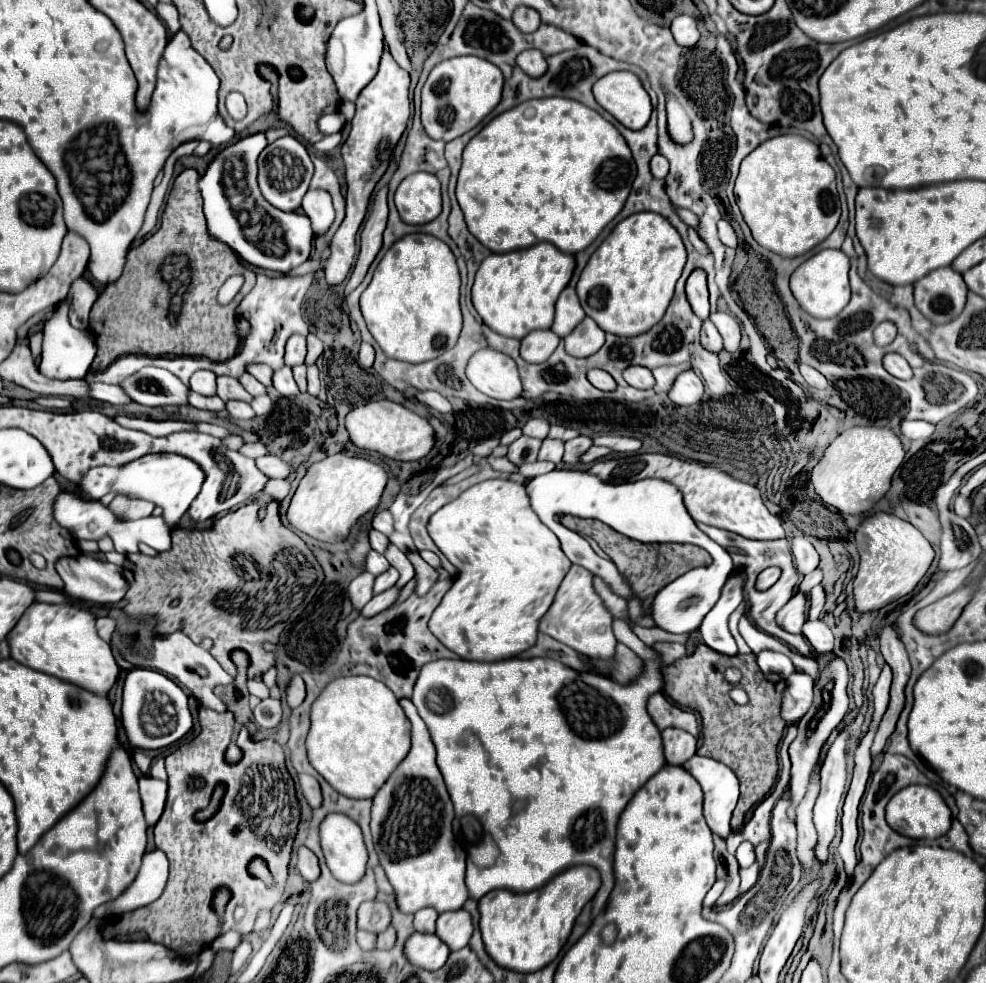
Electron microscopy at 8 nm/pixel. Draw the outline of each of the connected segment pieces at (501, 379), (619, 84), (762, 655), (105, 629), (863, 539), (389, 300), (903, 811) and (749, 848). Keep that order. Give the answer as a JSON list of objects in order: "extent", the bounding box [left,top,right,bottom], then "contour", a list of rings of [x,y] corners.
[{"extent":[467,348,523,400],"contour":[[[483,348],[473,354],[467,364],[467,378],[477,390],[497,400],[519,398],[523,390],[513,358],[493,348]]]},{"extent":[593,72,651,130],"contour":[[[611,72],[593,86],[593,96],[617,122],[641,130],[651,116],[651,98],[633,72]]]},{"extent":[757,650,795,678],"contour":[[[763,650],[763,652],[759,652],[759,654],[757,654],[757,666],[761,668],[761,672],[763,672],[763,674],[775,672],[775,674],[781,674],[783,678],[795,672],[793,662],[791,662],[785,654],[769,652],[769,650]]]},{"extent":[96,616,116,646],"contour":[[[110,616],[98,617],[96,619],[96,628],[99,636],[102,635],[102,638],[108,640],[108,643],[112,646],[111,637],[116,628],[115,620]]]},{"extent":[853,512,935,612],"contour":[[[877,512],[865,518],[857,532],[855,532],[857,550],[861,556],[859,572],[853,580],[853,594],[855,594],[855,608],[857,612],[873,612],[881,610],[893,600],[899,600],[915,590],[921,578],[927,574],[935,552],[925,536],[911,526],[909,522],[897,518],[895,514]]]},{"extent":[361,234,463,362],"contour":[[[407,234],[387,250],[373,272],[371,284],[361,294],[361,312],[369,332],[389,358],[427,362],[457,344],[463,322],[459,286],[459,268],[451,248],[429,234]]]},{"extent":[887,786,951,838],"contour":[[[907,786],[905,790],[899,790],[889,806],[887,806],[887,822],[889,826],[893,826],[893,830],[897,830],[899,834],[905,834],[909,838],[939,838],[943,834],[947,834],[949,826],[951,826],[951,810],[945,804],[945,800],[941,798],[941,794],[929,786]]]},{"extent":[737,841,755,866],"contour":[[[744,841],[737,848],[737,860],[739,864],[745,864],[745,866],[751,866],[755,862],[755,851],[754,846],[751,842]]]}]

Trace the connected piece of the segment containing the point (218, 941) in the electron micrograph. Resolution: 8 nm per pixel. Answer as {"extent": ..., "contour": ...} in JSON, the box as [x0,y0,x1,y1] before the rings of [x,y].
{"extent":[211,930,241,952],"contour":[[[229,930],[229,932],[225,932],[225,934],[221,934],[221,936],[217,936],[215,940],[213,940],[213,944],[211,944],[211,948],[215,950],[215,952],[219,952],[219,950],[229,950],[229,952],[233,952],[239,944],[241,944],[241,932],[237,932],[237,930]]]}

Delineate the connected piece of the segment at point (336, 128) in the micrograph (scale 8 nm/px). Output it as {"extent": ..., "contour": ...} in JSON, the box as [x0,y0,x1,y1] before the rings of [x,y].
{"extent":[319,112,345,136],"contour":[[[333,112],[333,114],[323,114],[319,118],[319,132],[329,136],[329,134],[337,134],[341,132],[341,128],[345,126],[345,118],[341,112]]]}

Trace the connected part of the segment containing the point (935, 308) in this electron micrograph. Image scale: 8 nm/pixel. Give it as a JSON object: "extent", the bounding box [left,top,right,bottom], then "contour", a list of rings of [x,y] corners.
{"extent":[915,266,967,324],"contour":[[[951,266],[937,268],[915,282],[915,306],[935,324],[945,324],[957,318],[967,300],[963,276]]]}

